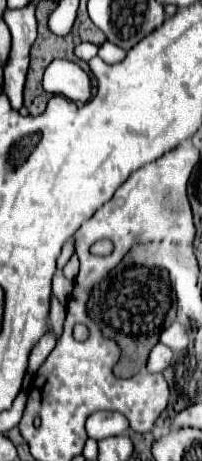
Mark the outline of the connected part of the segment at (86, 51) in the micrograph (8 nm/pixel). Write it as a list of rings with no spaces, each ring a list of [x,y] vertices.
[[[81,42],[78,44],[78,47],[76,47],[76,55],[78,55],[80,59],[84,59],[84,61],[92,59],[96,53],[98,53],[98,47],[92,45],[90,42]]]

